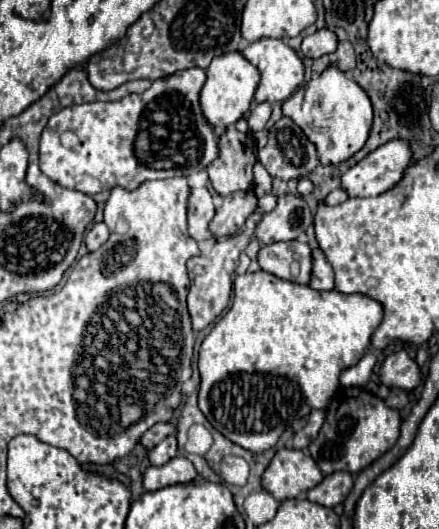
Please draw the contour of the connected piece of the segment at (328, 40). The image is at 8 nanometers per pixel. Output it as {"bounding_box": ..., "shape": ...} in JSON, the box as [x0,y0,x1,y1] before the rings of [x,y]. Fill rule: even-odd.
{"bounding_box":[301,29,337,59],"shape":[[[321,29],[309,37],[303,39],[301,43],[301,53],[307,59],[319,59],[323,55],[329,55],[337,49],[337,37],[329,29]]]}

